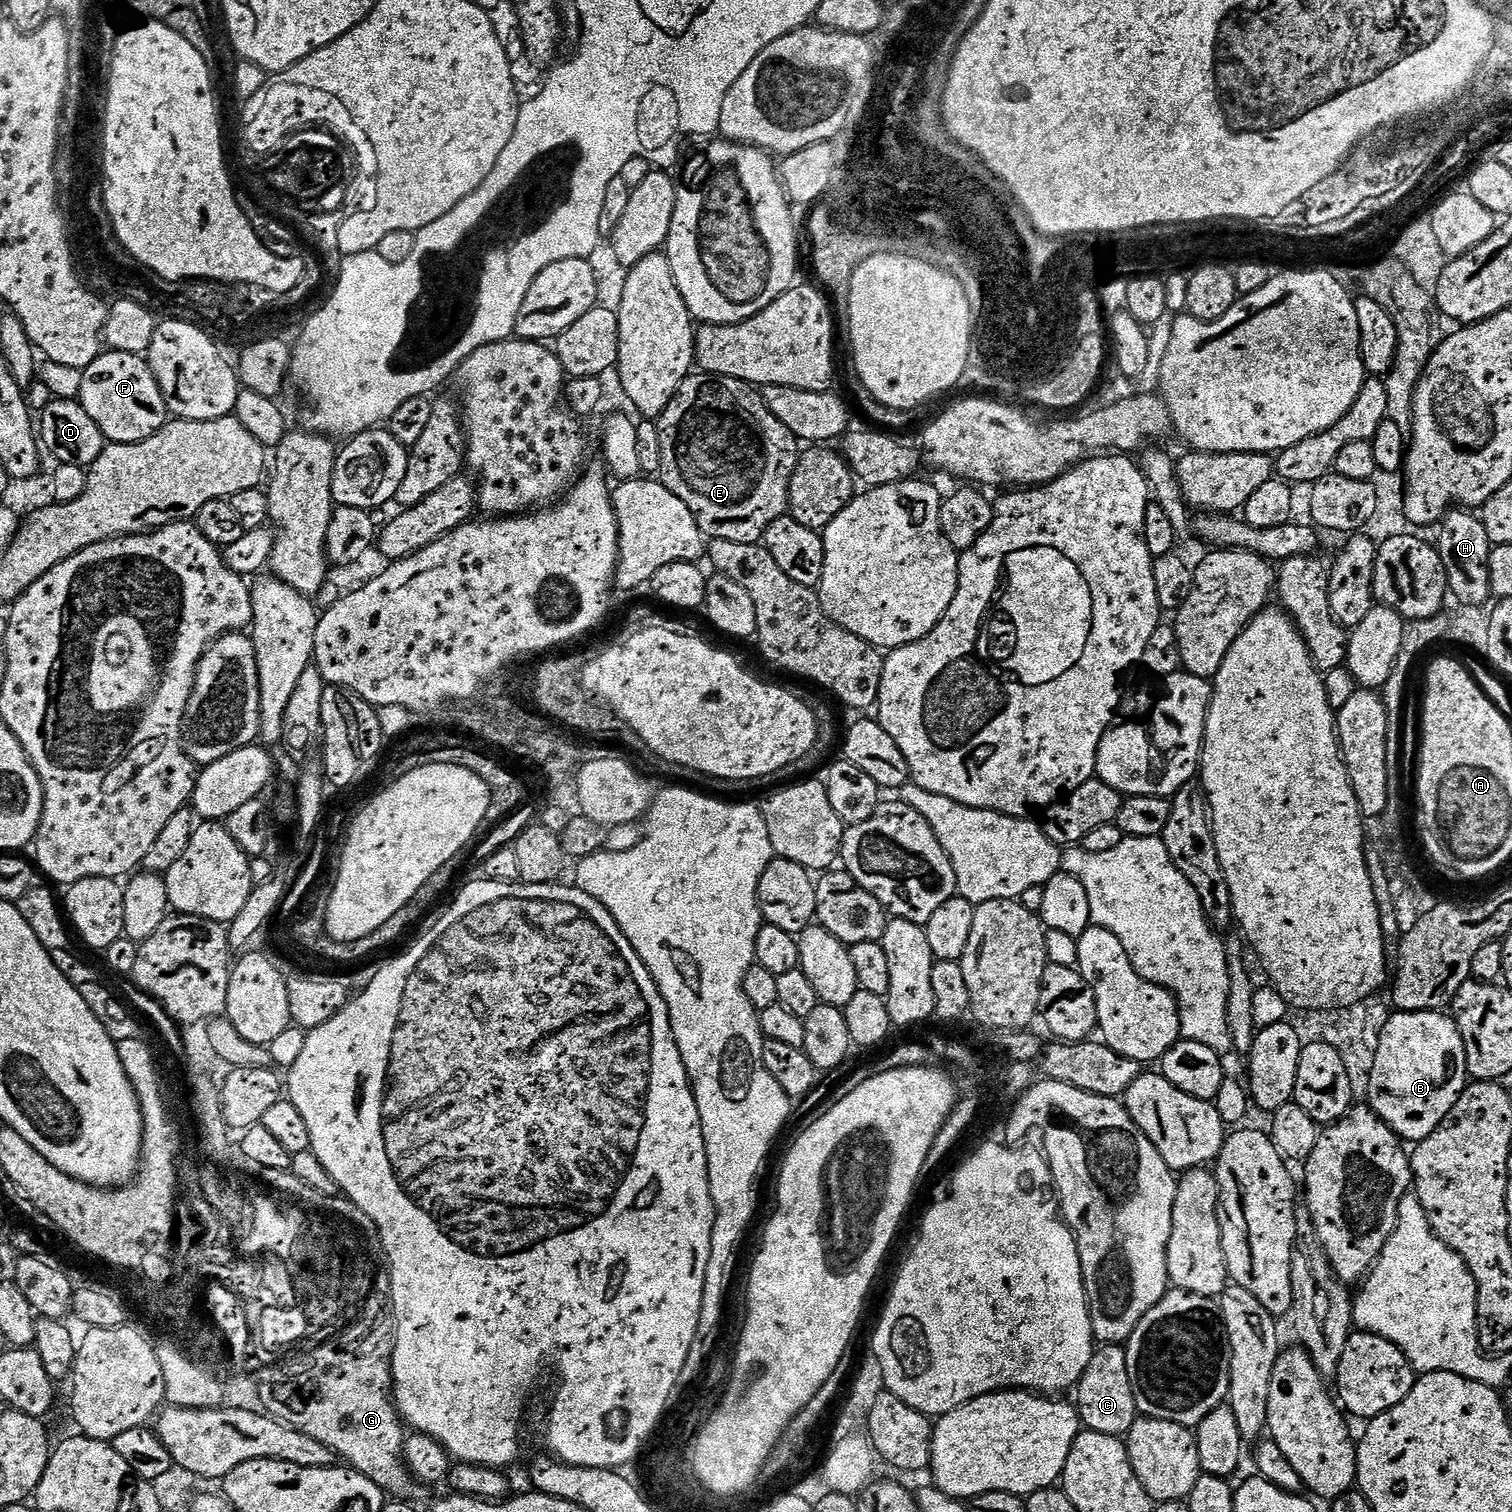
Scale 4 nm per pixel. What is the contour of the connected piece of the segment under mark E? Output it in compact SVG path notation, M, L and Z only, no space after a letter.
M690 374L684 379L682 386L678 386L670 406L666 406L666 410L658 418L658 423L660 437L662 438L662 462L660 463L658 479L670 491L678 494L678 498L682 498L682 502L686 502L686 506L690 506L690 514L694 514L694 518L698 522L698 526L703 530L705 537L709 541L725 540L726 542L746 542L747 544L761 543L766 530L770 526L770 522L774 522L788 511L790 478L798 466L802 451L801 441L796 439L796 435L790 430L786 430L786 426L782 426L782 422L778 422L778 418L774 418L774 414L770 414L763 395L753 385L738 378Z

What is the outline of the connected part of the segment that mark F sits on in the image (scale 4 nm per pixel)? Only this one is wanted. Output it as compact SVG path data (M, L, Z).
M105 350L97 360L90 362L88 368L83 369L83 374L78 403L84 407L86 414L90 414L90 418L94 418L98 430L102 430L105 441L114 444L142 442L168 423L170 413L166 406L166 398L162 398L162 390L143 355L135 356L129 352Z

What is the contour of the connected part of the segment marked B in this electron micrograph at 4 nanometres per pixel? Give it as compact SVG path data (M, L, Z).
M1393 1011L1374 1056L1367 1103L1396 1131L1401 1141L1424 1140L1450 1114L1469 1083L1466 1046L1455 1020L1443 1011Z

